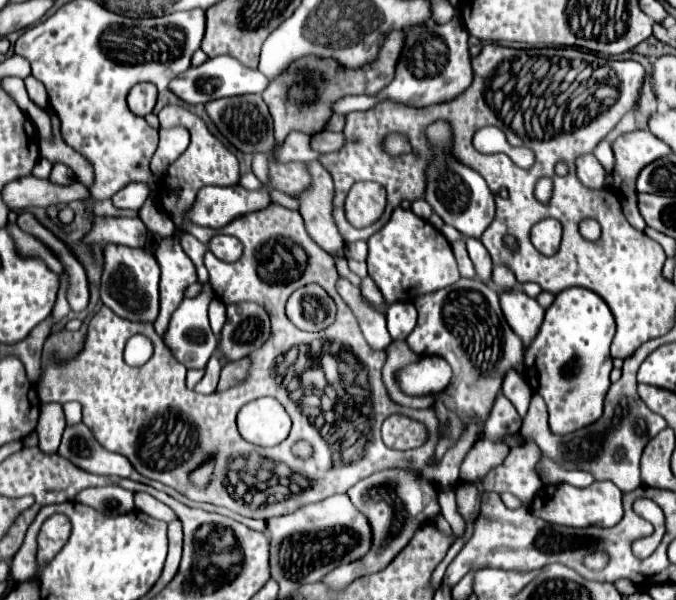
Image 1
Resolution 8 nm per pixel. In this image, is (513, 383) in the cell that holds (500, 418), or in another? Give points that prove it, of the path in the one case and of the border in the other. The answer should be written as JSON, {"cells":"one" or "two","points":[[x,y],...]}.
{"cells":"two","points":[[502,393],[513,403],[513,406],[516,406],[517,412],[522,417]]}

